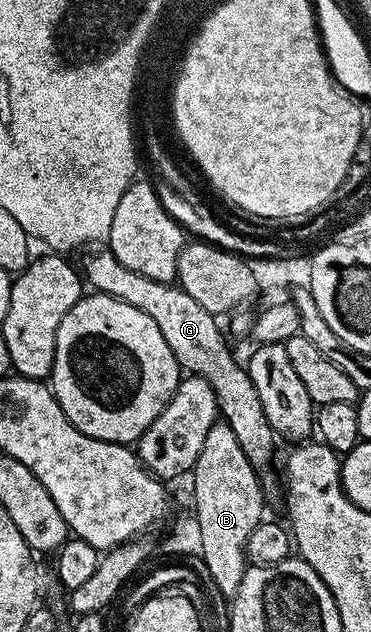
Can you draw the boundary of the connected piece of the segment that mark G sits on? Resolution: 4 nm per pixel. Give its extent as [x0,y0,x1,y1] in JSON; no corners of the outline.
[81,248,275,492]

